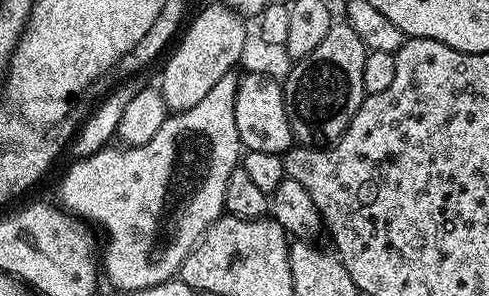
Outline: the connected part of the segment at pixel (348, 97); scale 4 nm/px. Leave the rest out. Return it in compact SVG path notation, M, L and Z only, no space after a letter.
M341 20L309 55L292 63L289 75L283 78L283 93L293 137L300 145L324 148L343 136L365 99L363 60L366 53L359 32Z

